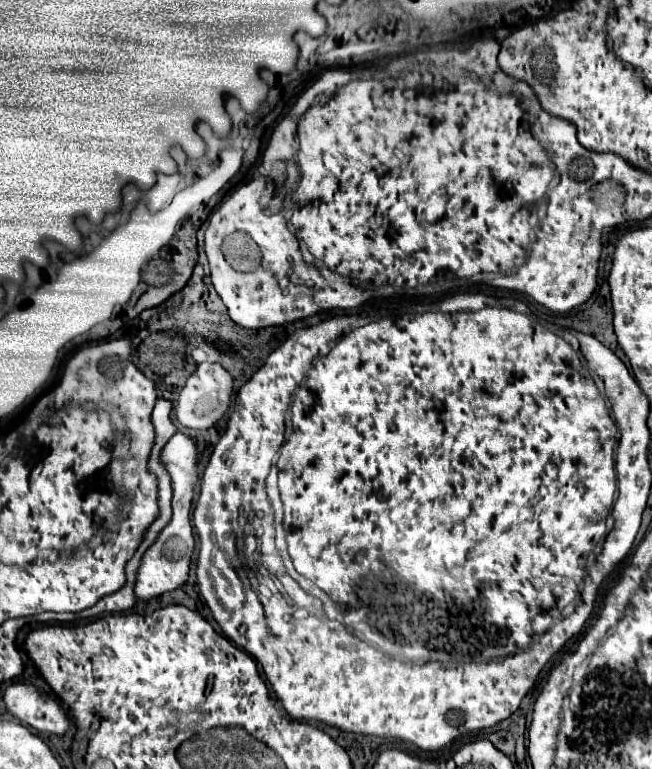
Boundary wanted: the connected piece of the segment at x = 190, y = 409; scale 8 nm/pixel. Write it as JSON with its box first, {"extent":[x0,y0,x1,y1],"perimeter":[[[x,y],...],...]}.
{"extent":[176,362,232,430],"perimeter":[[[202,362],[198,364],[196,372],[186,380],[186,386],[180,392],[180,398],[176,404],[176,420],[180,426],[190,428],[190,430],[210,428],[228,410],[230,396],[232,396],[232,376],[220,364]]]}

